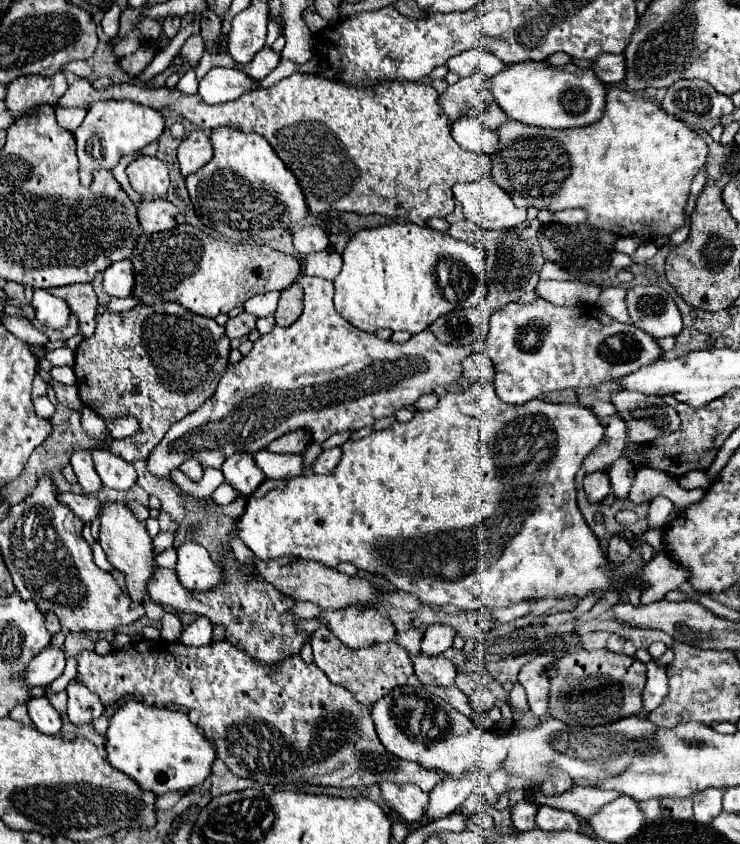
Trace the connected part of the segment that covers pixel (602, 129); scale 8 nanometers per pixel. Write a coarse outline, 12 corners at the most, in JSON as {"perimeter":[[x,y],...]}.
{"perimeter":[[608,90],[586,128],[498,126],[518,208],[644,240],[684,224],[706,142]]}

